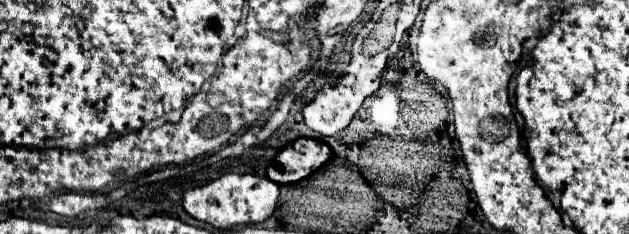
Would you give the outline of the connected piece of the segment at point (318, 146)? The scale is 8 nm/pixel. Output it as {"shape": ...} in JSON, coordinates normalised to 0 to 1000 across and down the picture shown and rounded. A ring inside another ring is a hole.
{"shape":[[[472,594],[459,611],[424,714],[424,756],[444,791],[472,782],[526,679],[526,637],[514,603]]]}

